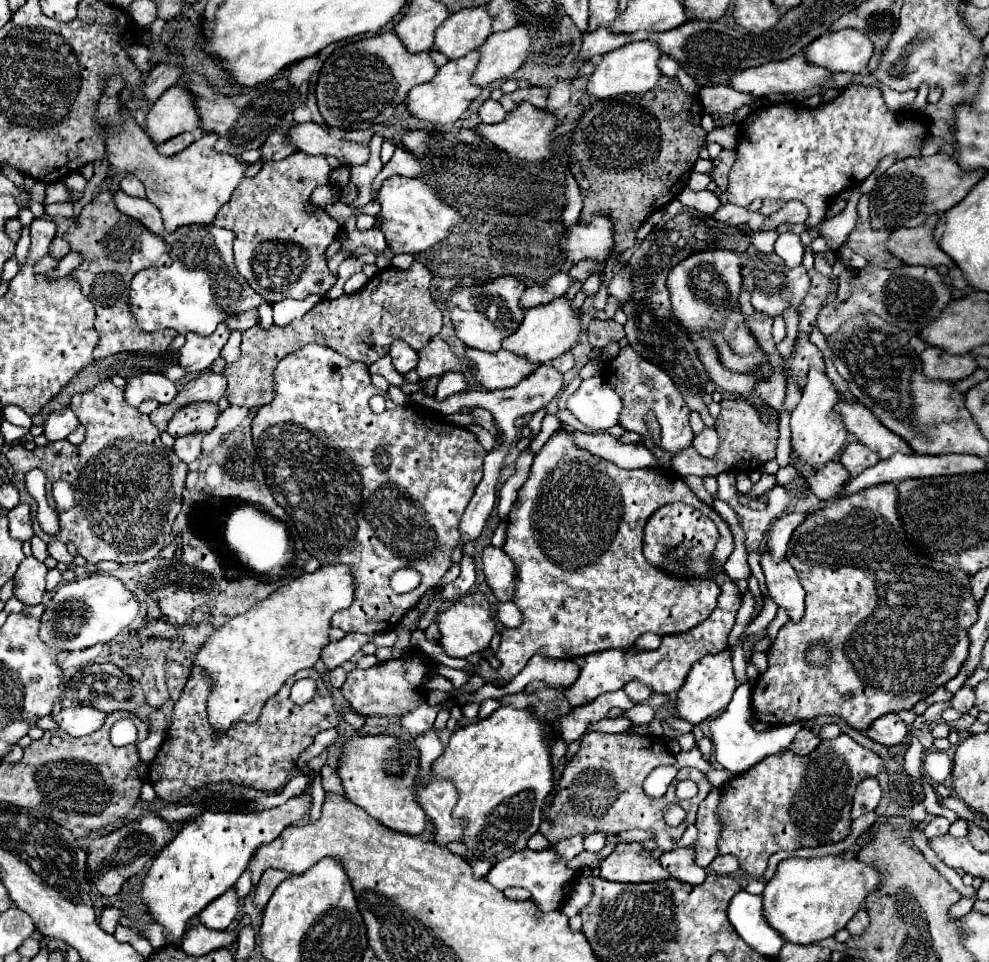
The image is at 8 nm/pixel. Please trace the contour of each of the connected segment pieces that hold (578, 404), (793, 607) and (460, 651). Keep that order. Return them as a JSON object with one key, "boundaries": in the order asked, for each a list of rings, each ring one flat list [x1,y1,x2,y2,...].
{"boundaries":[[[600,376,584,380,568,398,568,410,592,430,608,430,616,426,622,408,622,398]],[[768,548,762,552,760,564,764,570,768,594,772,596,772,600,778,606,784,606,792,620,800,620,804,614,804,588,792,564,786,558,782,562,774,562,772,552]],[[482,592,464,596,458,604,452,604,448,610,444,610,436,622,440,628,438,644,446,652,446,656,452,656,452,658,466,658,470,654,486,650,496,632,496,620,494,620,492,606]]]}

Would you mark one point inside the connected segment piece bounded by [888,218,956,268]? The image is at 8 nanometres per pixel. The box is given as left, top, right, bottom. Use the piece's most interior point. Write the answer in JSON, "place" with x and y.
{"place":[916,245]}

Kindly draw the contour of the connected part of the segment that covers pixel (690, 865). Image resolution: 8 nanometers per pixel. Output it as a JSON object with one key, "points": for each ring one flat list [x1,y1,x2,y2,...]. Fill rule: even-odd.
{"points":[[694,846,676,848,660,856,660,864,670,872,672,878,688,884,702,884,706,870,694,862]]}

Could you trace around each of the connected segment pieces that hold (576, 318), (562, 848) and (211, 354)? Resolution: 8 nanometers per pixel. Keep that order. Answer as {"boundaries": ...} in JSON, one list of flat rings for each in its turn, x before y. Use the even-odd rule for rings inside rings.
{"boundaries":[[[560,296,560,298,556,298,548,304,528,308,518,332,508,336,508,340,504,340,504,350,518,352,522,356,528,356,528,360,536,360,536,362,542,362,542,364,552,362,554,358,572,350,578,344,578,340,582,336,580,320,582,320,580,310,574,310,572,300,568,300,564,296]],[[570,838,562,844,556,844,554,848,560,852,560,856,564,856,564,860,572,860,574,856,578,856,584,851,584,838]],[[218,324,210,336,200,336,196,332,186,334,186,344,178,352,178,364,184,366,190,374,198,374,208,368,218,356,224,344,228,342,230,330,228,324]]]}

